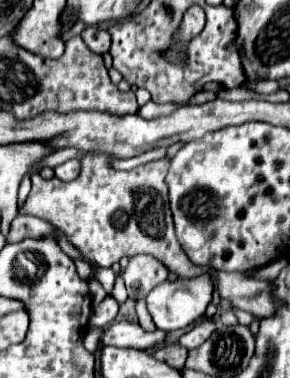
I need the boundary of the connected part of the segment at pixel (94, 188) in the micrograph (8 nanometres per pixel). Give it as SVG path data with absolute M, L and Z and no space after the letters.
M84 152L80 156L80 162L82 162L82 170L78 174L78 178L72 182L62 182L56 176L52 180L44 180L40 174L34 174L32 176L32 190L30 190L28 200L26 200L20 214L30 214L30 216L38 216L42 220L52 222L56 228L60 228L66 234L66 238L88 260L96 262L98 266L112 266L114 262L120 262L124 256L132 258L136 254L152 254L152 256L160 258L168 266L170 272L178 274L178 278L192 278L192 276L198 276L206 270L210 270L212 278L214 278L212 268L196 266L186 258L186 254L176 238L174 222L172 222L172 214L170 214L168 186L166 186L166 174L170 168L168 158L136 166L134 170L128 170L128 172L114 170L110 166L114 162L114 158L110 154L102 154L102 152Z

